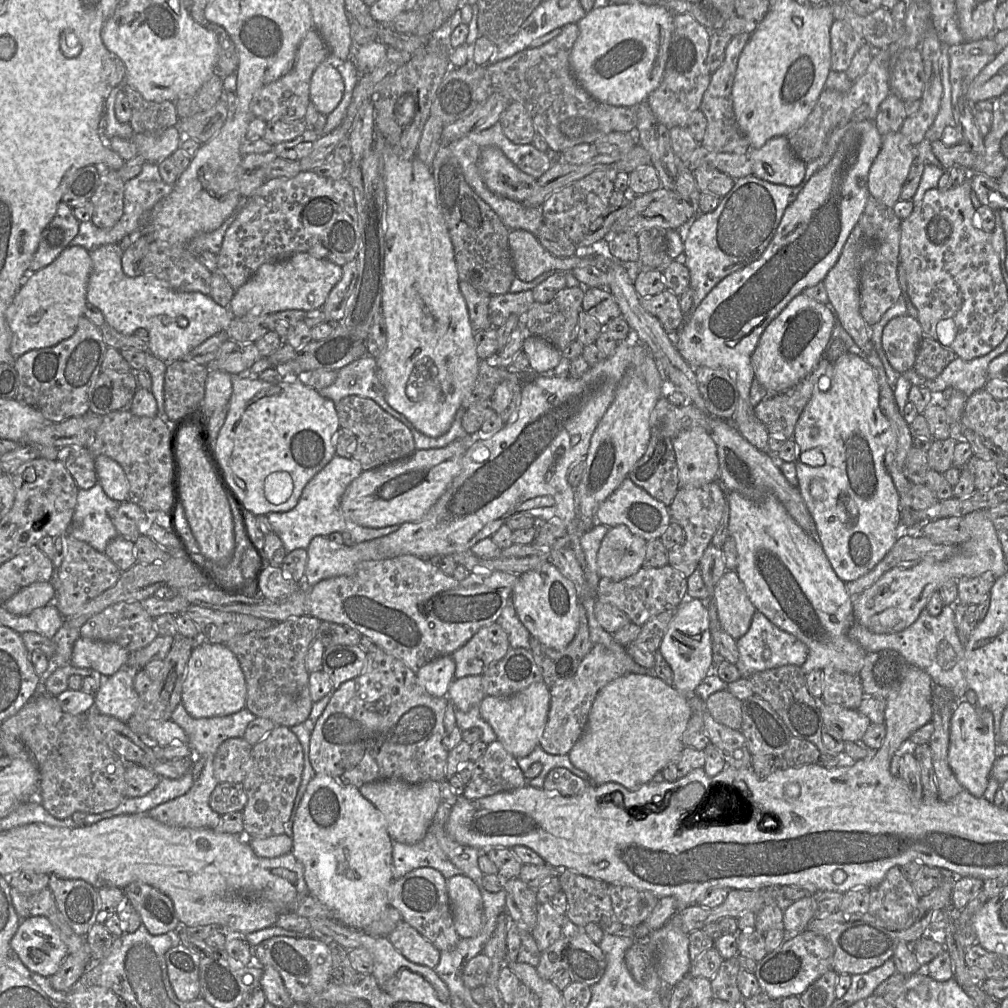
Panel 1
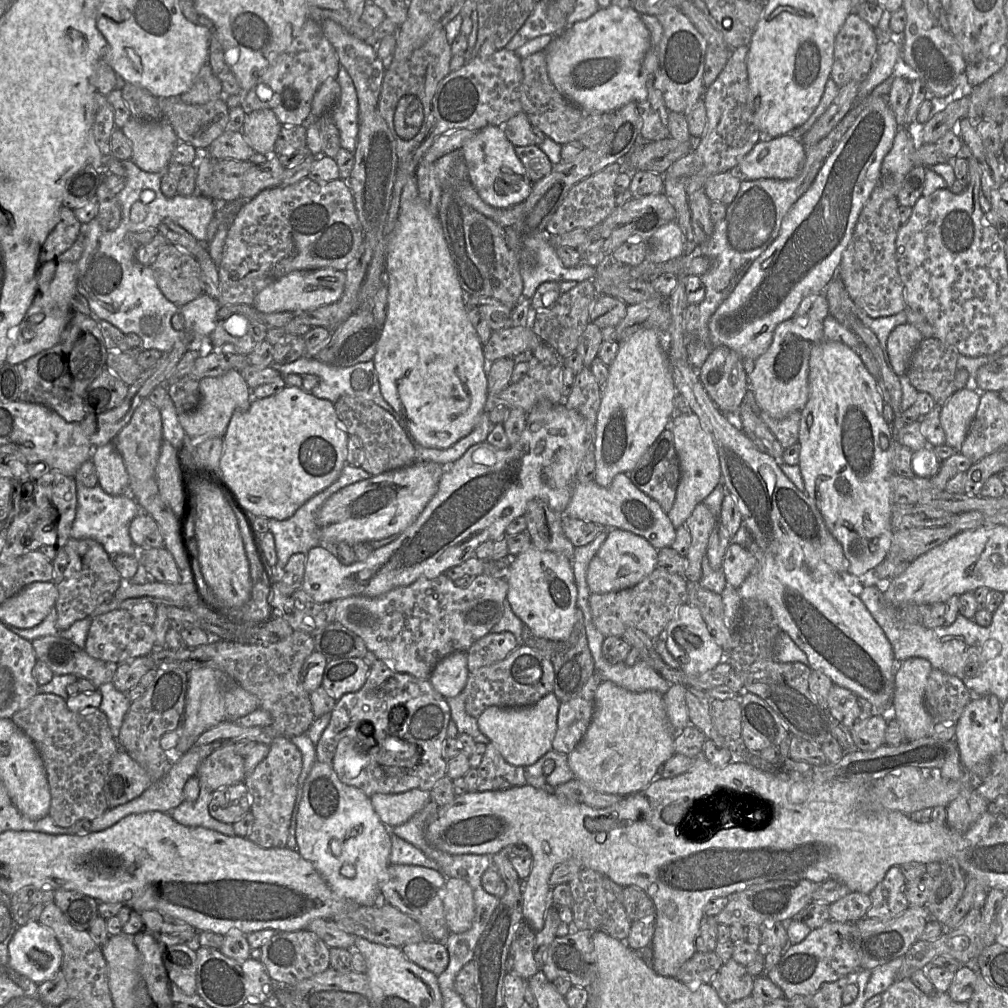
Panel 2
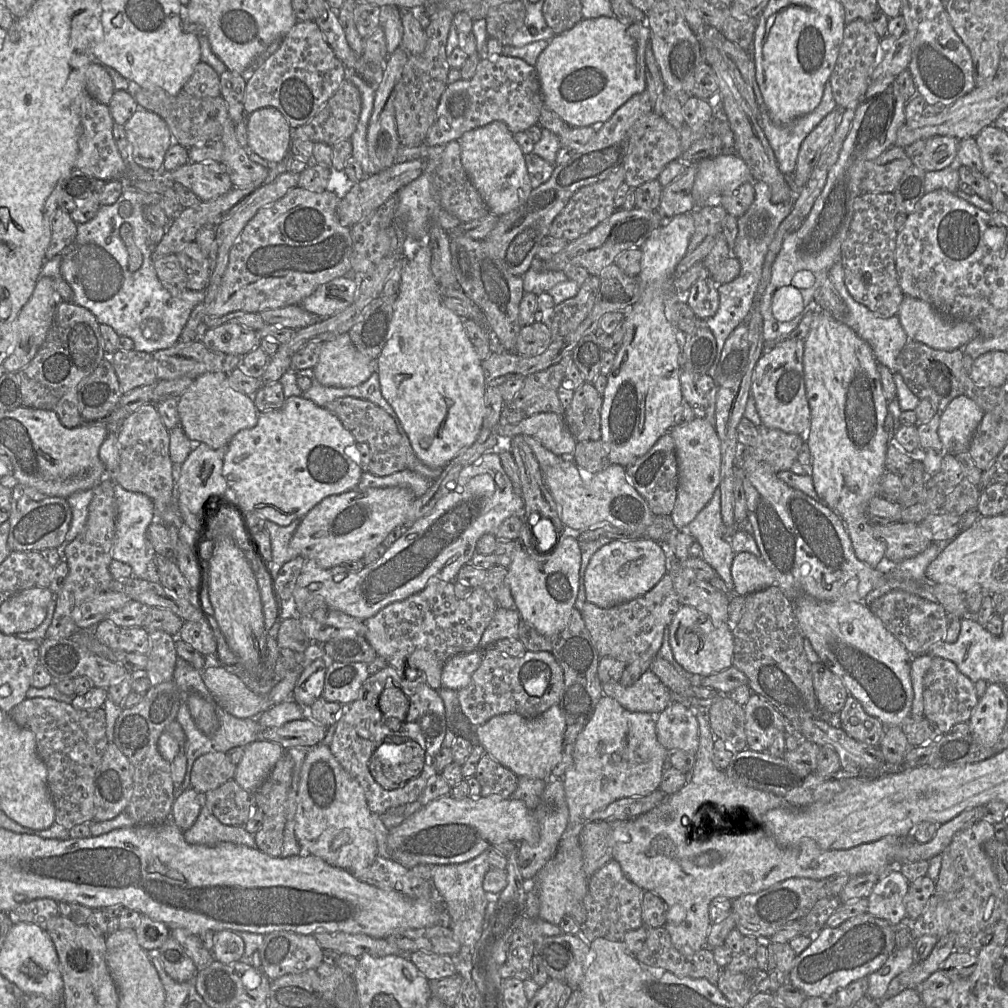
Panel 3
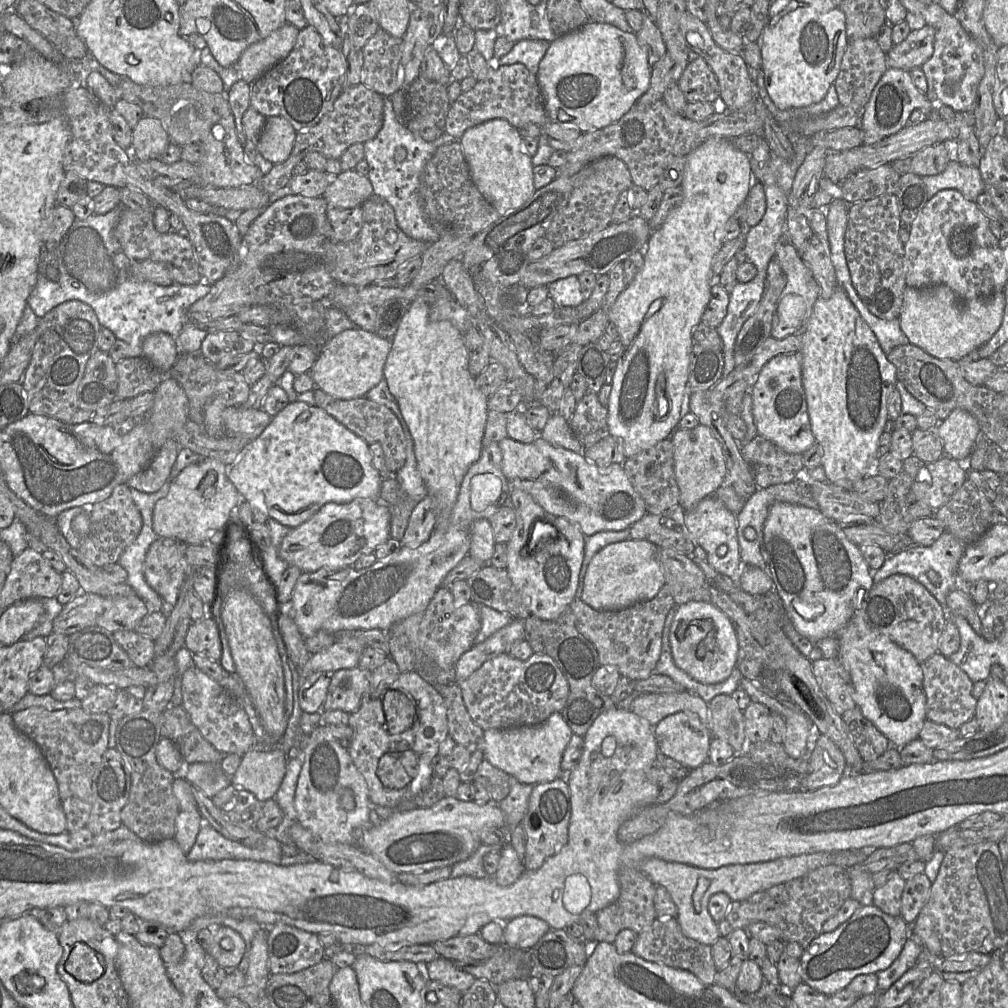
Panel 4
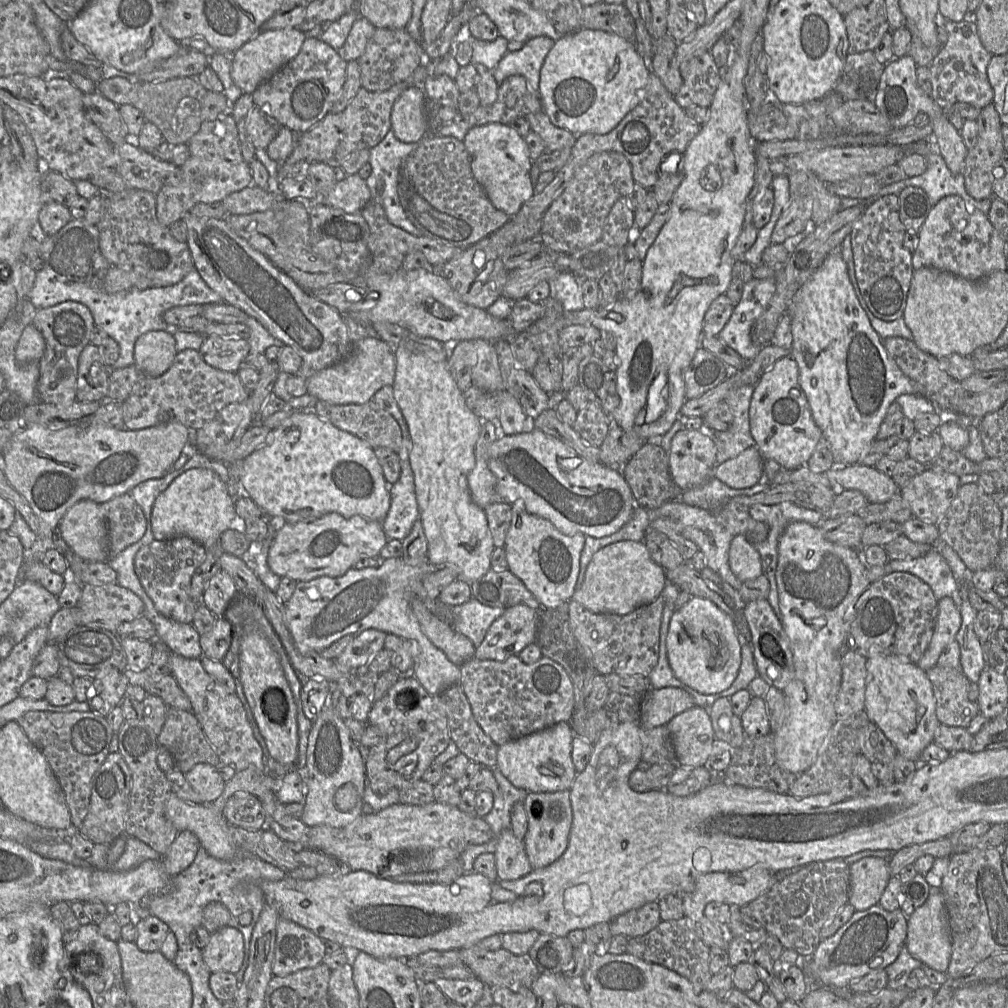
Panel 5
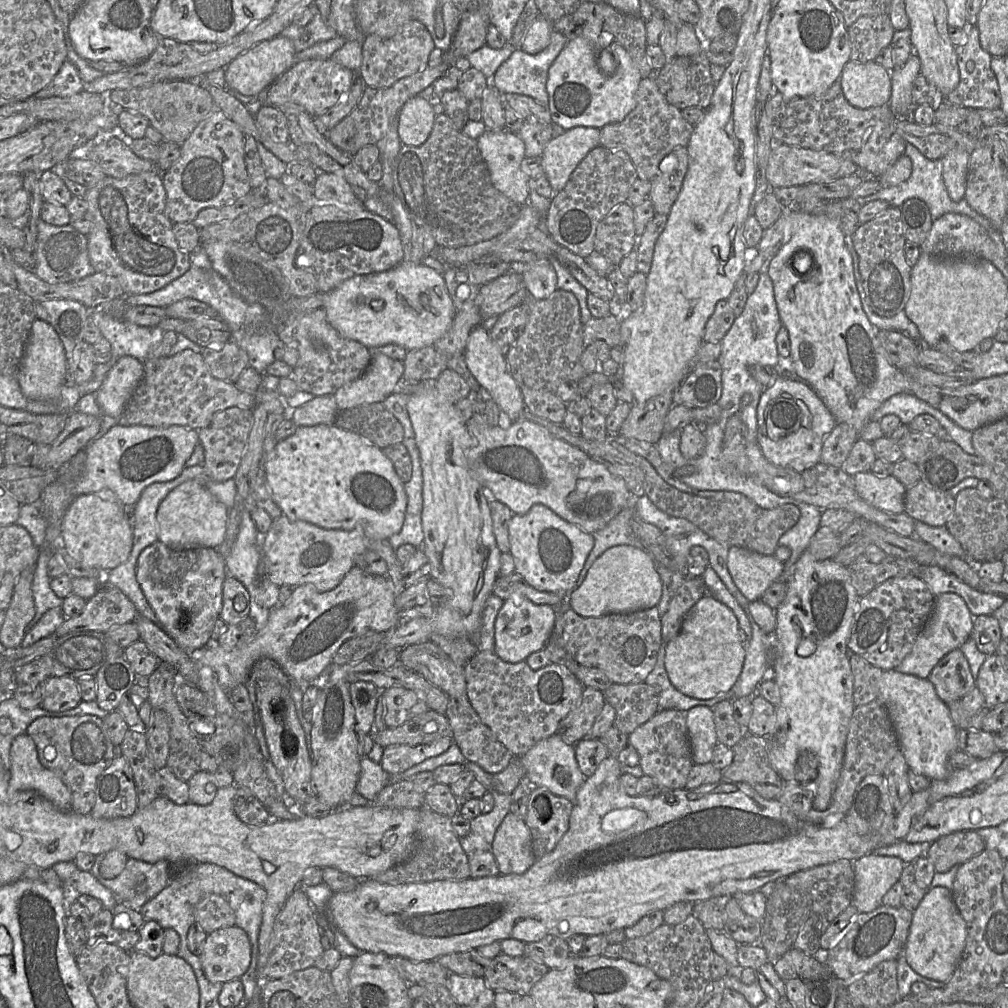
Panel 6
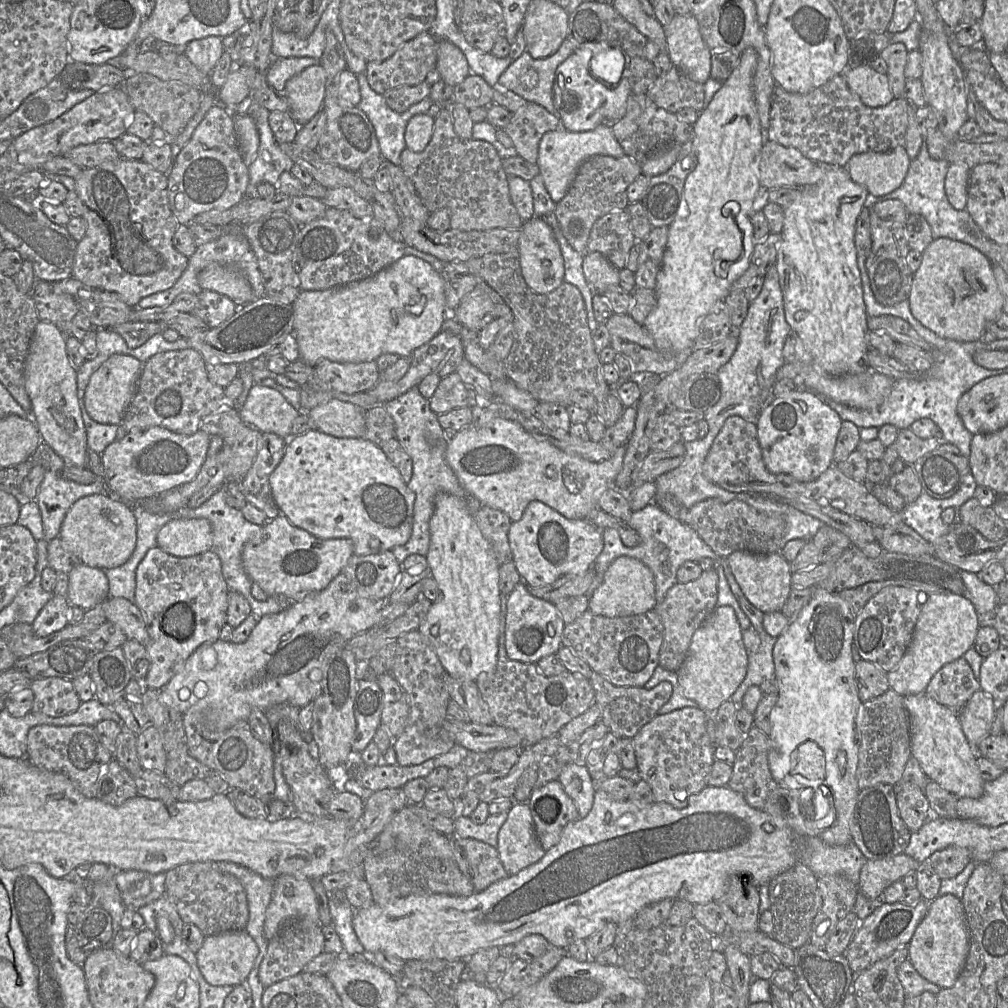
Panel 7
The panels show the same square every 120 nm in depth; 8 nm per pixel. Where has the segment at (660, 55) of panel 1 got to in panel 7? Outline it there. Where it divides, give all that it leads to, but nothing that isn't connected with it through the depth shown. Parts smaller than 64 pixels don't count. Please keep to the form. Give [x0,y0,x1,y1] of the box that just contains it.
[553,51,631,132]

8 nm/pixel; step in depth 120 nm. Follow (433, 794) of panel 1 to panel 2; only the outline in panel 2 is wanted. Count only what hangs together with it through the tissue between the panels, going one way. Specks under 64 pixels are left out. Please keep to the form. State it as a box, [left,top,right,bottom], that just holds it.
[370,789,431,828]

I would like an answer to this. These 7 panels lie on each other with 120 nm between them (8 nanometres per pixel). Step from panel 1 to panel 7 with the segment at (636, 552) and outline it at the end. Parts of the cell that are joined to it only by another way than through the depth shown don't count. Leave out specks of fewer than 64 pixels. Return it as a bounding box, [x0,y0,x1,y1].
[589,557,657,618]

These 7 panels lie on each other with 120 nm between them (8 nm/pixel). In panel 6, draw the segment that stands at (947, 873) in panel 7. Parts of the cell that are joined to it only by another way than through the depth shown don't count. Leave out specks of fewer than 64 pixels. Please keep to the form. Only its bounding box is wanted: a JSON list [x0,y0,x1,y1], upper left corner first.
[926,830,985,873]

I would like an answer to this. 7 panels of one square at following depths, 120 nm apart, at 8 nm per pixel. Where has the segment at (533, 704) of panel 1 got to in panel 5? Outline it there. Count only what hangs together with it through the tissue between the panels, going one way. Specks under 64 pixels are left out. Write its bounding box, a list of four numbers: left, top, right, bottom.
[496,722,577,793]

